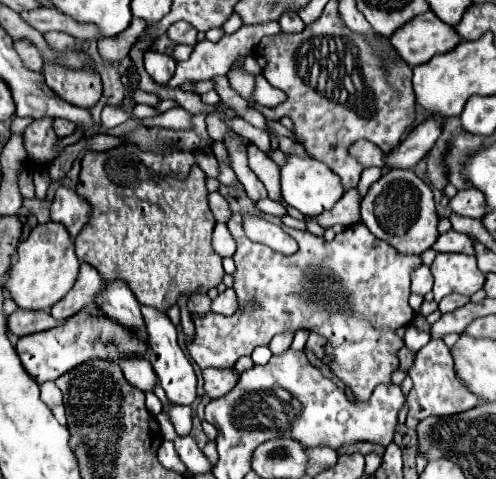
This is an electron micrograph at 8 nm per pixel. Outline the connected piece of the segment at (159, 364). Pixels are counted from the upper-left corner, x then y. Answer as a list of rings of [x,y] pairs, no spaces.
[[[142,305],[142,315],[144,315],[144,321],[146,321],[146,329],[148,329],[148,353],[146,353],[146,359],[152,363],[156,375],[158,375],[158,381],[162,385],[162,389],[166,391],[166,397],[172,401],[172,403],[178,403],[178,405],[188,405],[196,399],[196,375],[194,375],[194,369],[190,365],[190,361],[186,359],[184,351],[180,349],[178,341],[176,341],[176,327],[172,325],[172,321],[168,319],[166,313],[160,313],[152,307],[144,307]]]

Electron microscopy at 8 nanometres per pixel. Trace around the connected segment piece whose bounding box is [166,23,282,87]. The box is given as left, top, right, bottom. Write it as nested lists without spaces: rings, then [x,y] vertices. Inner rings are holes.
[[[278,23],[242,25],[236,33],[224,35],[218,43],[202,41],[202,43],[198,43],[198,45],[194,47],[194,51],[192,51],[192,55],[190,55],[188,61],[178,63],[174,77],[168,81],[166,87],[180,87],[180,85],[186,83],[186,81],[208,81],[208,79],[212,79],[212,77],[216,77],[216,75],[226,75],[228,69],[230,69],[230,65],[236,61],[236,57],[248,55],[248,53],[252,51],[252,47],[256,47],[264,35],[278,35],[278,33],[282,33],[282,29],[280,29]]]

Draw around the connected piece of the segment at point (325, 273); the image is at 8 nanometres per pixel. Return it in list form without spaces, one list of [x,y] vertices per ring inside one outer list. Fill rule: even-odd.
[[[220,185],[220,193],[232,209],[228,229],[238,245],[234,253],[234,291],[240,309],[230,316],[192,315],[196,337],[188,345],[188,353],[194,363],[200,369],[230,369],[240,357],[252,355],[254,347],[268,345],[276,333],[306,329],[328,339],[326,353],[334,357],[330,369],[350,387],[356,401],[368,401],[378,385],[390,385],[392,373],[398,369],[396,353],[404,345],[396,329],[414,319],[414,311],[408,305],[410,271],[420,265],[420,257],[398,253],[392,245],[376,239],[362,223],[350,225],[332,241],[326,241],[310,231],[290,229],[278,217],[256,211],[254,201],[246,197],[242,185],[238,189]],[[246,215],[256,215],[280,225],[296,239],[300,249],[294,257],[286,257],[262,243],[250,241],[242,227]],[[358,319],[364,321],[364,339],[354,341],[352,327]]]

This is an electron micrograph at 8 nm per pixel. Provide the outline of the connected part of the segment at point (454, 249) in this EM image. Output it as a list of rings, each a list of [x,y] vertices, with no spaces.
[[[452,229],[436,239],[434,251],[436,251],[436,253],[464,253],[464,255],[476,255],[476,251],[474,251],[474,241],[472,241],[468,235],[456,233],[456,231],[452,231]]]

